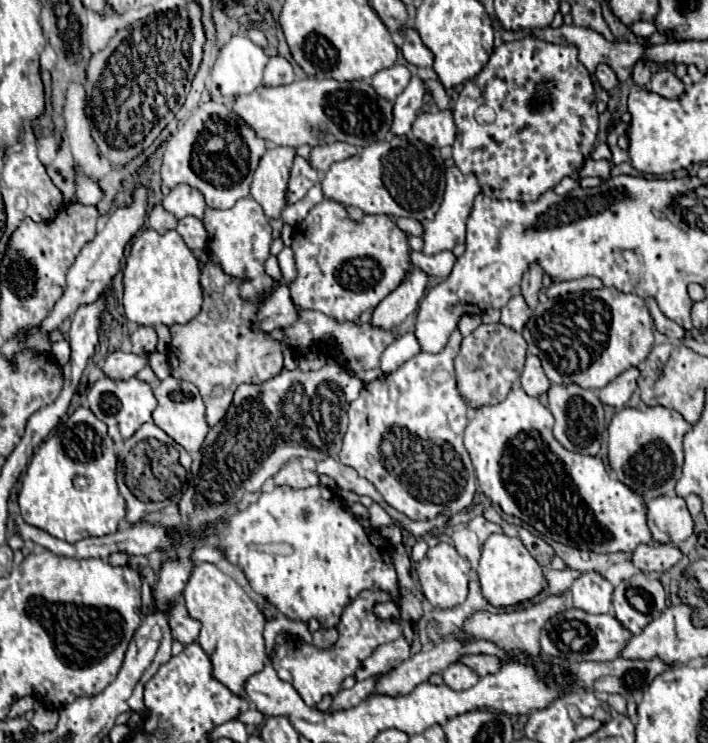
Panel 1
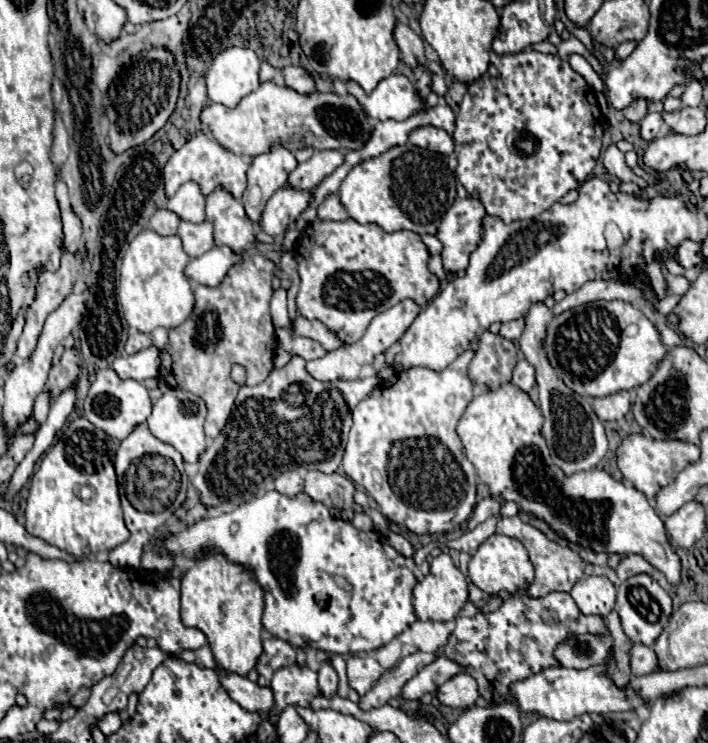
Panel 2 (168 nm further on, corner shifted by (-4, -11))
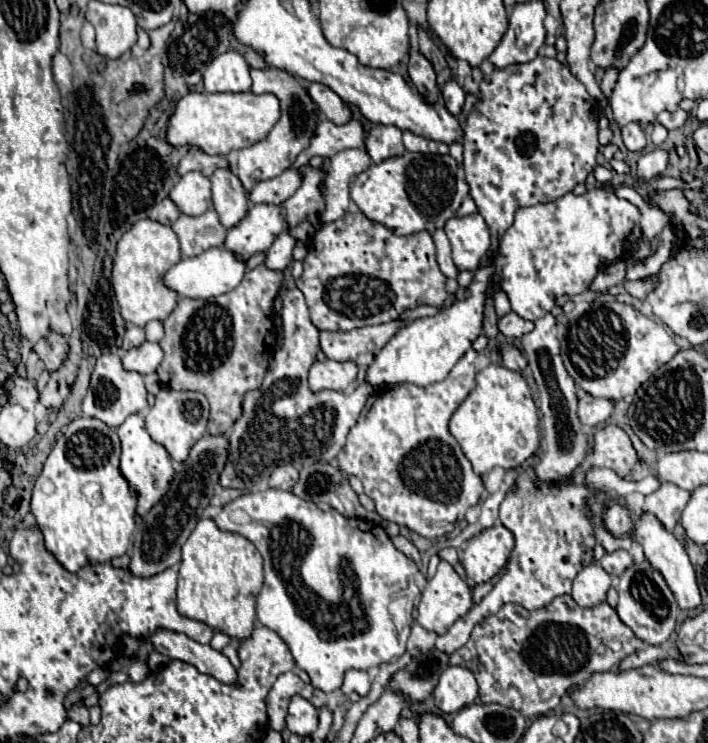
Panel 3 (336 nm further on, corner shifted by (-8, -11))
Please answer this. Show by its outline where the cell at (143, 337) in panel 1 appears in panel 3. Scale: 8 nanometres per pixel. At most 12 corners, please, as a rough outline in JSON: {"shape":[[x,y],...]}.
{"shape":[[128,325],[122,347],[128,351],[144,343],[144,329]]}

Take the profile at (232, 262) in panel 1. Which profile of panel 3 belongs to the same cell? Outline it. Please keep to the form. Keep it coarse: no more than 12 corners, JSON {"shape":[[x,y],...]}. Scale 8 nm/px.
{"shape":[[216,169],[212,203],[230,229],[248,211],[246,189],[232,169]]}

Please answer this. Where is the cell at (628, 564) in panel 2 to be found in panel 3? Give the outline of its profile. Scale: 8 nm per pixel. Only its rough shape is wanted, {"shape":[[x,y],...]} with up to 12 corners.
{"shape":[[626,551],[604,553],[598,563],[610,575],[622,575],[634,561]]}

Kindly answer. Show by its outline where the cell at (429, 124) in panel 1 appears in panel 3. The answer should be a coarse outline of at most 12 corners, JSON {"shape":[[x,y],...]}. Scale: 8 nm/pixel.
{"shape":[[404,131],[404,147],[412,153],[448,153],[448,145]]}

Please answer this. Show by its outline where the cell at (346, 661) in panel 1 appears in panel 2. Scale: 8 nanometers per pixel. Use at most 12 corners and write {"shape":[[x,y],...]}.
{"shape":[[298,663],[278,669],[270,687],[276,707],[308,707],[320,695],[318,673]]}

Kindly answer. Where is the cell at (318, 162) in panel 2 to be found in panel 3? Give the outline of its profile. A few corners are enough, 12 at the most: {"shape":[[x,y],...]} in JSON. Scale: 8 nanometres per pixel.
{"shape":[[290,169],[274,179],[258,181],[248,193],[252,203],[278,205],[300,187]]}

